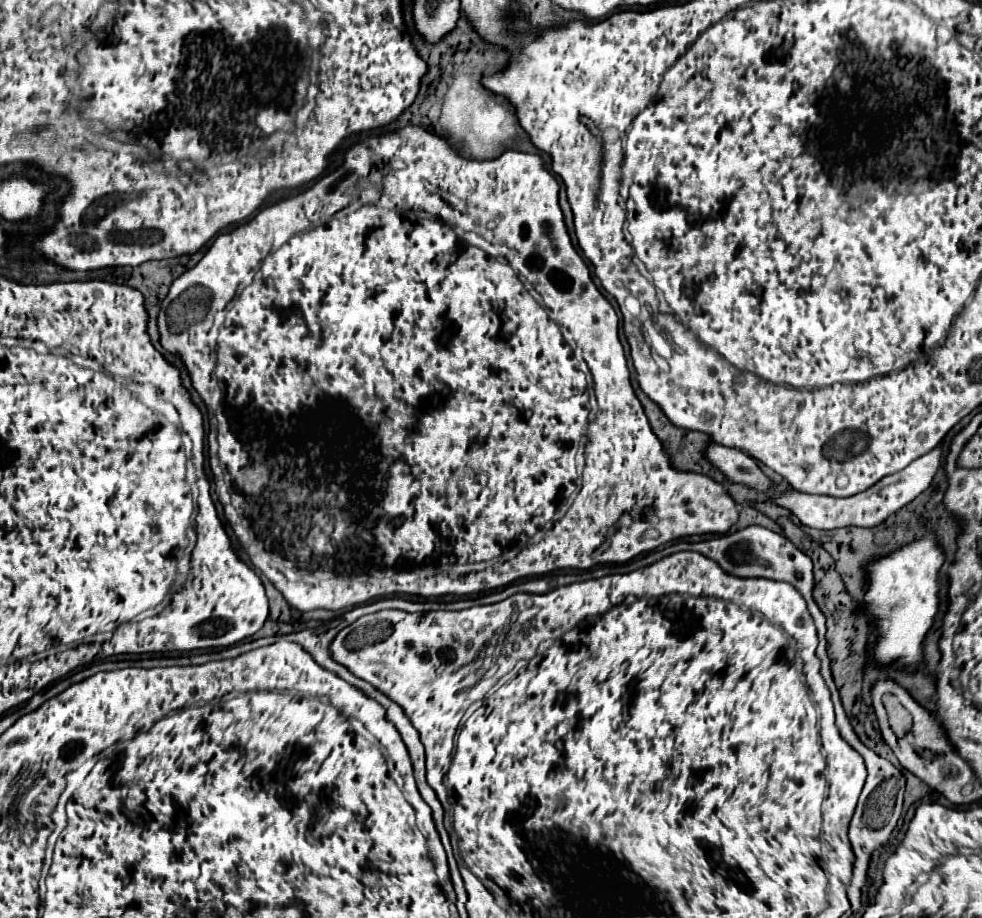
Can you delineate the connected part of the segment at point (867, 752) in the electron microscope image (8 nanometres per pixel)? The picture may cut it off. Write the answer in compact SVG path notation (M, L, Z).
M824 678L830 692L832 692L832 702L834 702L834 710L836 710L836 726L842 734L842 738L846 738L846 742L856 750L860 752L860 756L864 758L866 762L866 768L868 768L868 778L866 778L866 784L864 784L864 790L860 794L860 800L858 800L858 806L856 806L856 812L854 812L854 818L850 822L850 844L854 848L854 854L856 854L856 864L854 864L854 880L852 880L852 886L850 886L850 894L862 894L862 886L866 884L866 878L868 878L868 868L870 868L870 858L872 858L872 852L882 846L892 830L896 828L896 822L900 818L900 812L902 812L902 792L904 792L904 776L902 772L892 766L888 760L880 758L876 752L872 752L868 746L864 746L860 742L860 738L856 736L856 732L852 730L850 726L850 720L842 708L842 702L838 698L838 690L834 686L834 680L832 678Z

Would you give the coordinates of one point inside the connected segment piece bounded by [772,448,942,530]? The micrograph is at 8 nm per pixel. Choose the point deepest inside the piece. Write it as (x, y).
(869, 508)

